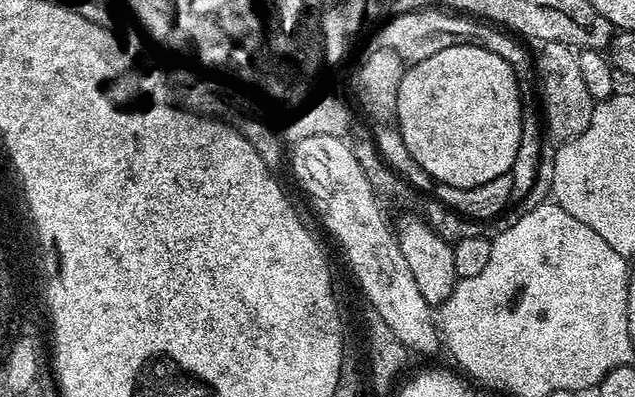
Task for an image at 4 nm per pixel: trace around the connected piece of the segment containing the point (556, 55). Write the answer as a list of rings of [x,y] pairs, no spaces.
[[[546,42],[539,49],[535,77],[538,79],[538,98],[542,103],[543,125],[547,133],[552,133],[556,140],[576,138],[582,132],[586,132],[586,124],[590,124],[594,105],[594,100],[586,88],[586,80],[582,76],[577,51],[561,42]]]

